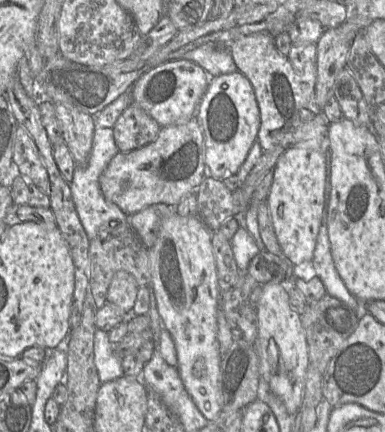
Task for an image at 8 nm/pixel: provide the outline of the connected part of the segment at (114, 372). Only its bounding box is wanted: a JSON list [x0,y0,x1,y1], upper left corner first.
[94,329,124,384]

